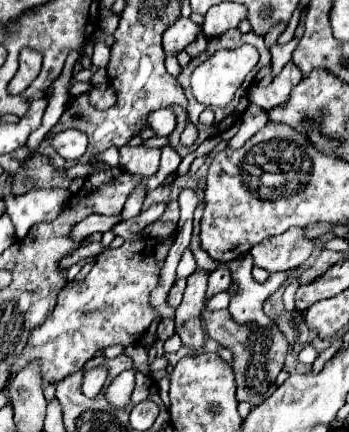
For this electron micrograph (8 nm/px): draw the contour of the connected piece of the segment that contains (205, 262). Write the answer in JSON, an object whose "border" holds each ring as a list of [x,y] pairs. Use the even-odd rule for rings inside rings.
{"border":[[[202,200],[194,212],[193,219],[193,234],[192,234],[192,242],[190,242],[190,250],[192,250],[192,254],[194,254],[194,258],[196,258],[196,264],[198,264],[198,270],[202,270],[202,272],[208,272],[208,274],[212,274],[216,268],[218,268],[218,262],[216,260],[212,260],[202,248],[200,248],[200,218],[204,212],[204,201]]]}

